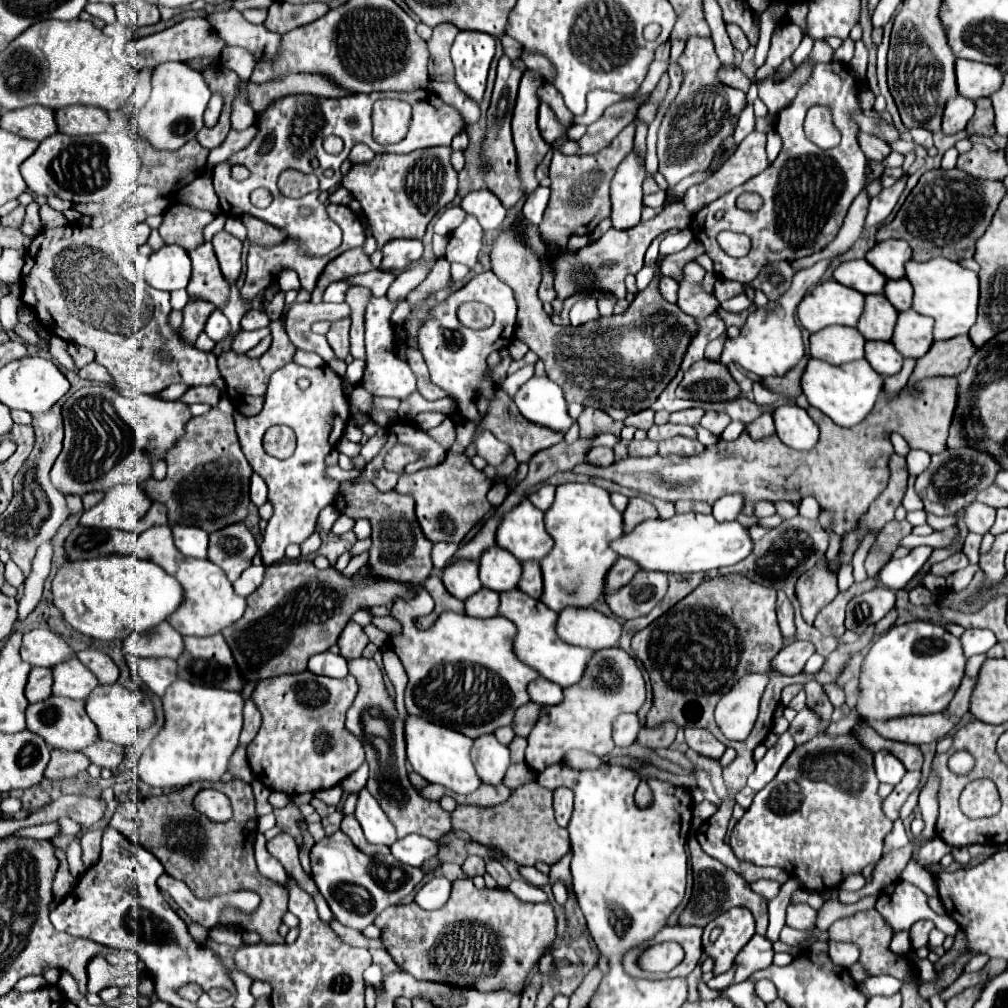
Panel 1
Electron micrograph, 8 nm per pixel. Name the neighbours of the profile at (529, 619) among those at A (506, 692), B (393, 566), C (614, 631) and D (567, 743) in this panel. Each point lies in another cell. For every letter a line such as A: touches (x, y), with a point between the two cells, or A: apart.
A: touches (513, 645)
B: apart
C: touches (566, 641)
D: touches (583, 673)

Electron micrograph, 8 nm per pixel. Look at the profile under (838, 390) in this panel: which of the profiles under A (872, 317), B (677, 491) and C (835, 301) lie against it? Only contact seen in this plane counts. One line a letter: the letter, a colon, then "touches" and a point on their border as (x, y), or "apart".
A: apart
B: touches (841, 425)
C: apart

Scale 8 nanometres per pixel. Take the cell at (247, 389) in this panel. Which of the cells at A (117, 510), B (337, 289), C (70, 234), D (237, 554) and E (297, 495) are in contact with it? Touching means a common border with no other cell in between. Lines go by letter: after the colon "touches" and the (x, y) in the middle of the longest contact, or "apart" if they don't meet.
A: apart
B: apart
C: touches (217, 366)
D: apart
E: touches (264, 396)

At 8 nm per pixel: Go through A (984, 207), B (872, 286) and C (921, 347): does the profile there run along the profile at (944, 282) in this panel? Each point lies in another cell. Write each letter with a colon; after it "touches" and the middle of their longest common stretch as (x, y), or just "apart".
A: touches (935, 257)
B: apart
C: touches (927, 316)

